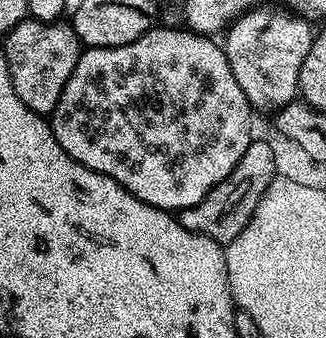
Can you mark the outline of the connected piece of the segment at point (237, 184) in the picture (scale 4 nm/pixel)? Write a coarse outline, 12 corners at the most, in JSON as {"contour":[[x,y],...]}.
{"contour":[[251,140],[228,179],[177,210],[188,231],[225,247],[248,227],[279,176],[266,141]]}

